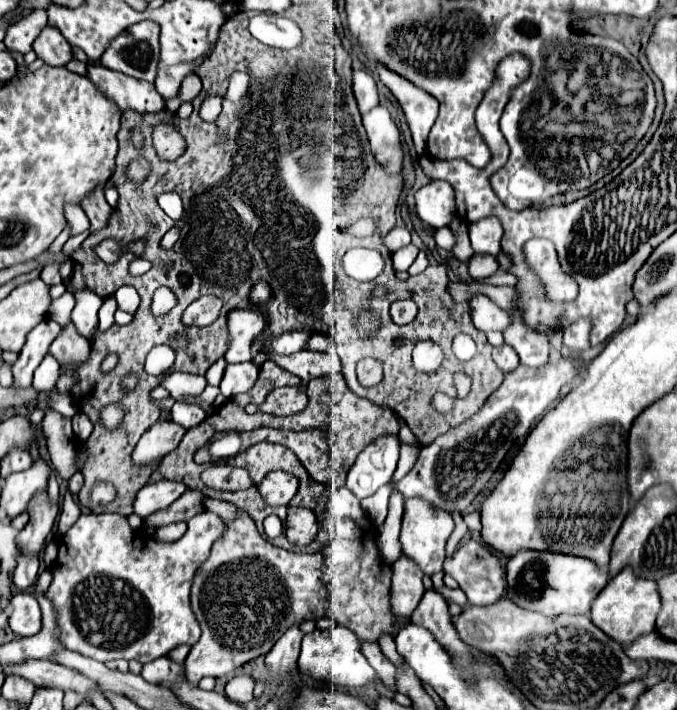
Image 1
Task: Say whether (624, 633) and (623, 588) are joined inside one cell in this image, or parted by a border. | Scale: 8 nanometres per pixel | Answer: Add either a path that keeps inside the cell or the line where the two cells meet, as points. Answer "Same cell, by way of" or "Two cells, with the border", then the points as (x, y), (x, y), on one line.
Same cell, by way of (627, 611)

